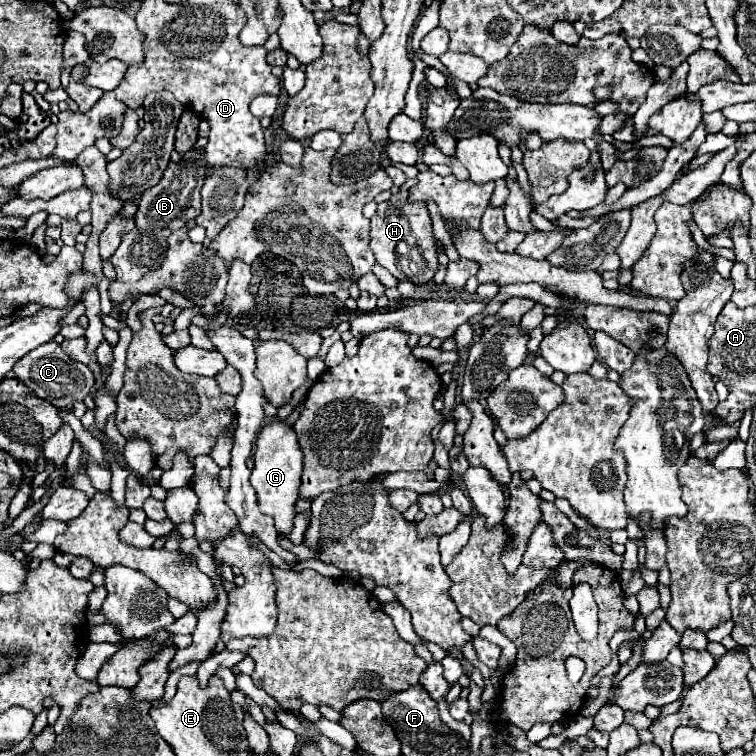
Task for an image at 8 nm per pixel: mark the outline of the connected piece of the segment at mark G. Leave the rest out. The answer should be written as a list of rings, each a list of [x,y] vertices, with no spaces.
[[[273,420],[265,424],[255,442],[253,454],[255,466],[251,474],[251,484],[257,490],[257,500],[263,514],[273,516],[275,526],[281,534],[291,532],[293,518],[295,518],[295,502],[299,500],[299,486],[301,486],[301,470],[303,470],[303,452],[297,442],[297,434],[291,426],[283,420]]]

